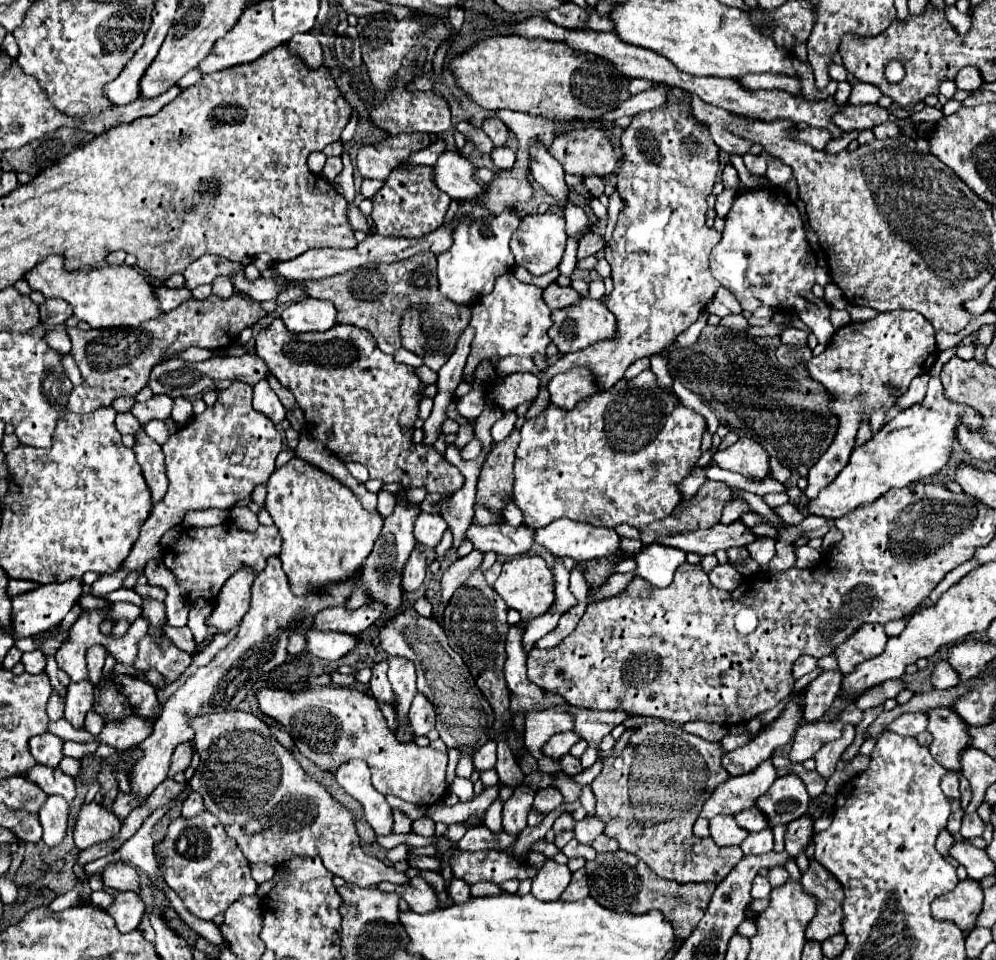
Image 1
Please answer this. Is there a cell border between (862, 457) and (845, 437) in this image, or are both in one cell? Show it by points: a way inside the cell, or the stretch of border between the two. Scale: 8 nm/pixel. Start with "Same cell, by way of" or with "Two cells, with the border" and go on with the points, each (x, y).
Two cells, with the border (810, 499), (817, 498), (819, 492), (837, 478), (839, 472), (849, 463), (849, 458), (856, 447)

